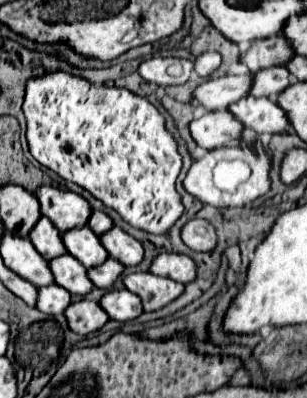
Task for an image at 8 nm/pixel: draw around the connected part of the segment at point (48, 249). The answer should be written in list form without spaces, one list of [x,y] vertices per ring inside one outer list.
[[[43,215],[31,229],[29,241],[45,259],[53,259],[53,257],[59,257],[65,253],[65,245],[61,241],[61,231],[57,231],[57,227]]]

